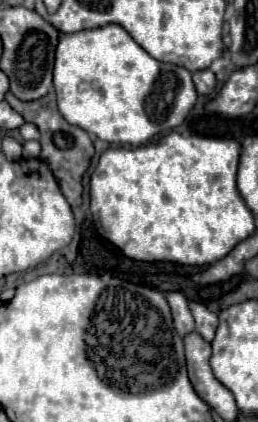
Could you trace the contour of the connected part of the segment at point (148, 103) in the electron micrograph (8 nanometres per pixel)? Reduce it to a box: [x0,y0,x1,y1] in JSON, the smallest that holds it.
[53,24,197,146]

